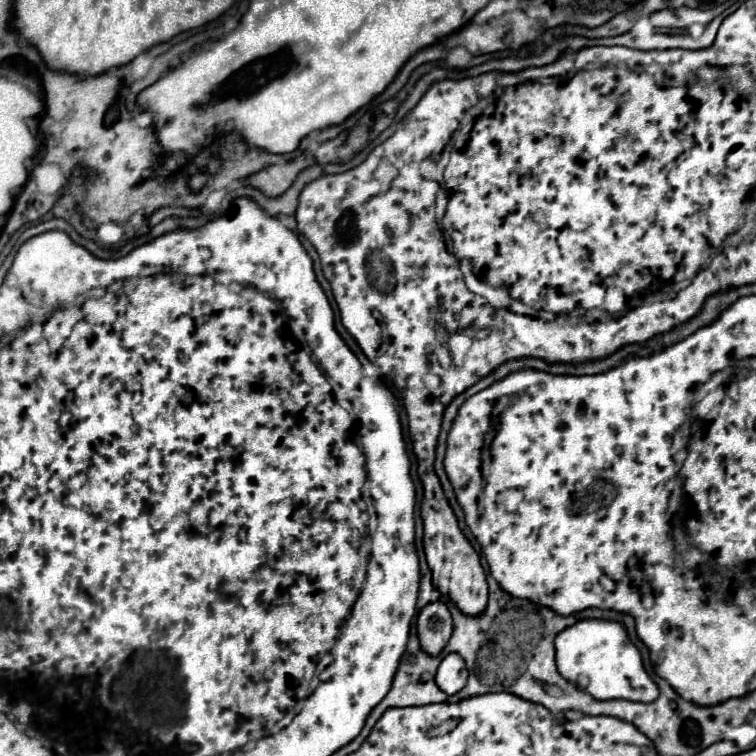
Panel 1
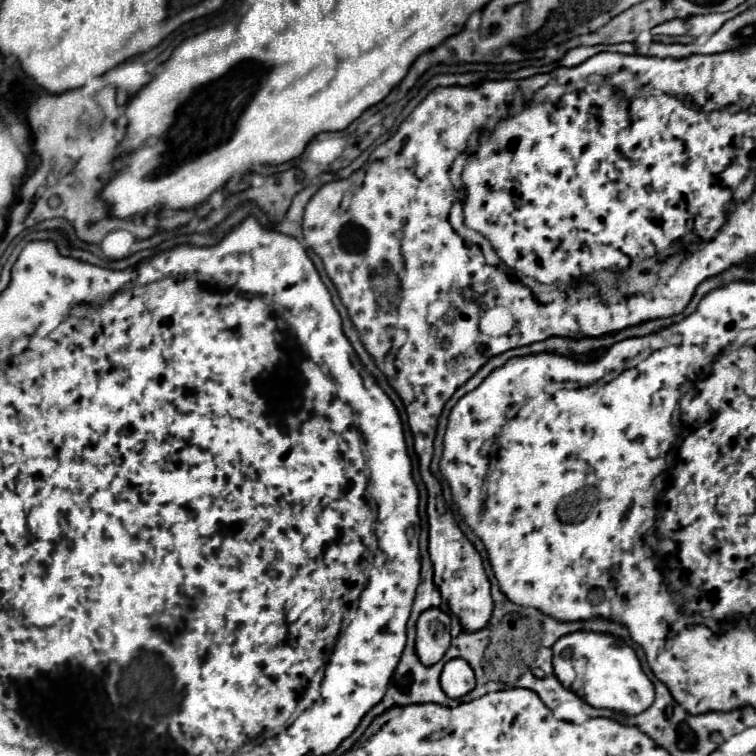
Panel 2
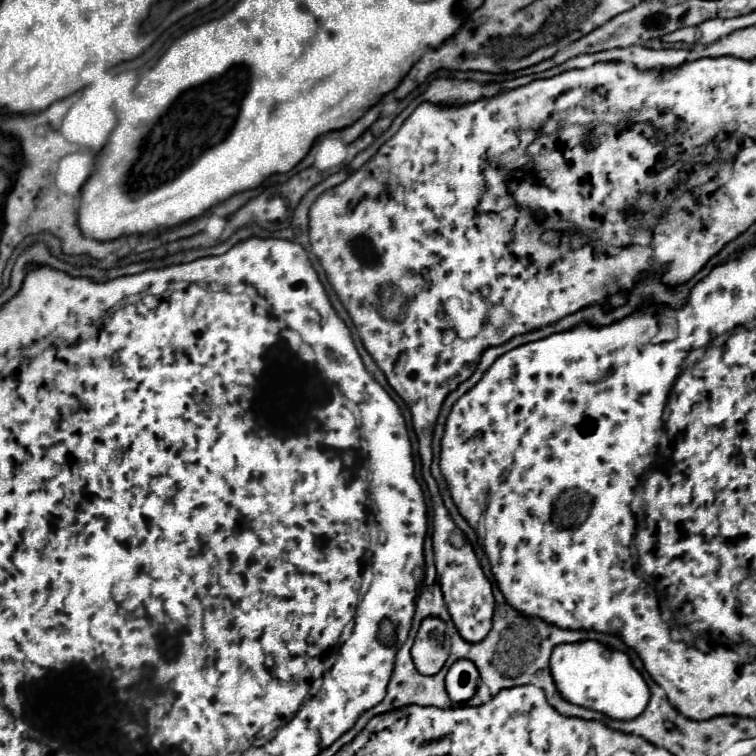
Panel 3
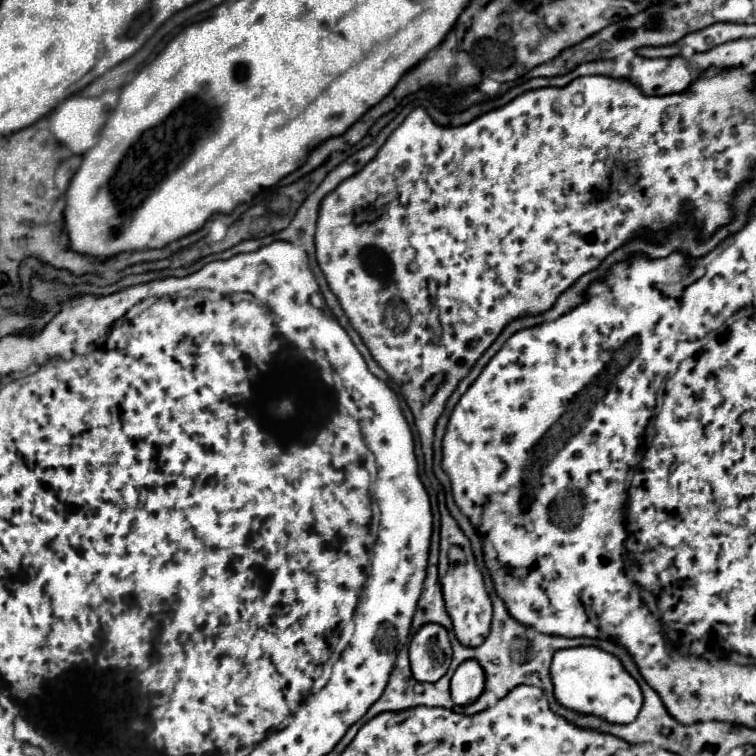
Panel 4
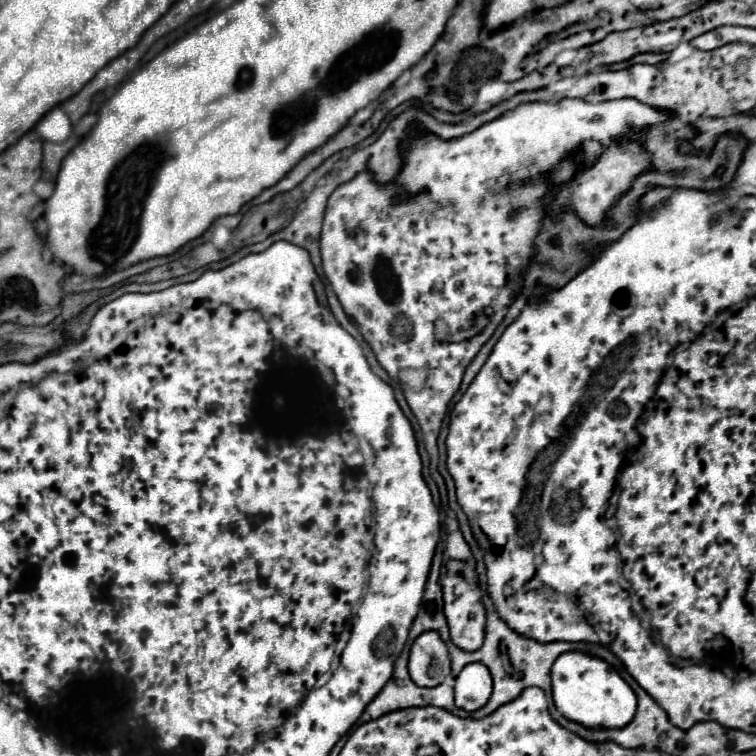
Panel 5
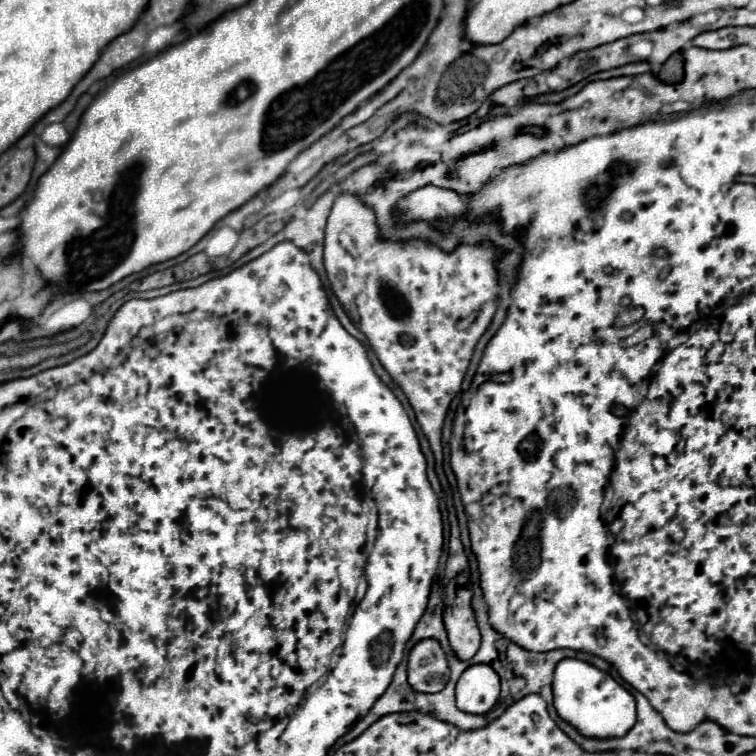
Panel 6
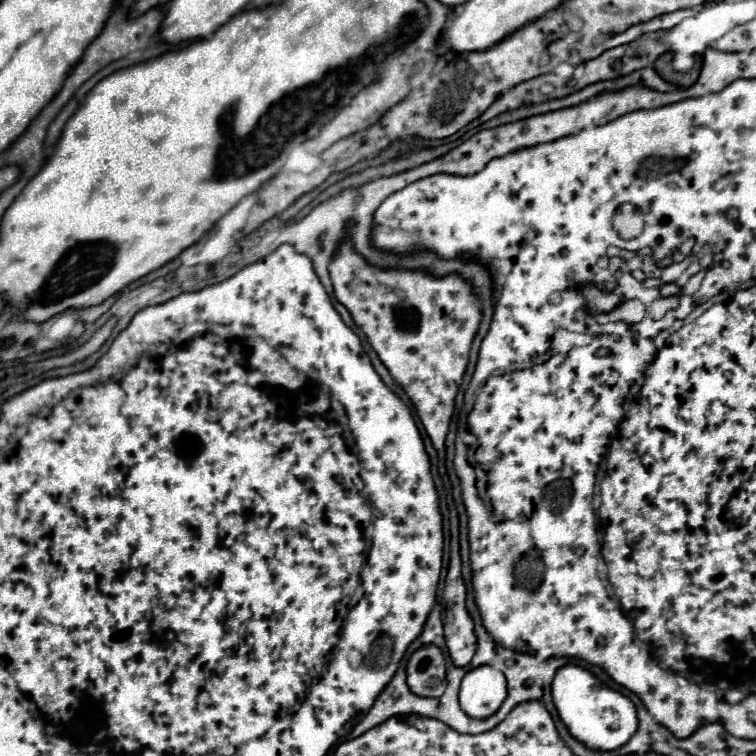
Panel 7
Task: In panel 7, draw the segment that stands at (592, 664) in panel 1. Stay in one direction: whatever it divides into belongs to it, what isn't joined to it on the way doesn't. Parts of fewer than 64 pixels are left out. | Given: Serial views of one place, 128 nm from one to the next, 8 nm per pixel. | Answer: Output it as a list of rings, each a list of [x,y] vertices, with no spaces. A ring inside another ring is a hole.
[[[566,664],[552,680],[552,700],[554,706],[574,738],[594,750],[616,750],[626,744],[638,728],[636,708],[632,700],[618,690],[608,688],[592,672],[582,666]]]

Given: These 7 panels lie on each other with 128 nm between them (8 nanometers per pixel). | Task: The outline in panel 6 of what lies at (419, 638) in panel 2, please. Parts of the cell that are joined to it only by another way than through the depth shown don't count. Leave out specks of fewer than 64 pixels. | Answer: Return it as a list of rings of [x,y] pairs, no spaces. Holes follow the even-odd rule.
[[[432,638],[420,640],[408,656],[408,682],[416,692],[440,692],[450,670],[440,644]]]

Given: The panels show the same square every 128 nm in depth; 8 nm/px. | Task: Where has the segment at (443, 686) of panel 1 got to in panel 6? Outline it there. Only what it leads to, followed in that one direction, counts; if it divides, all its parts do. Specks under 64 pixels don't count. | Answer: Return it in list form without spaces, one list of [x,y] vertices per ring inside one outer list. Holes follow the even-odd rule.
[[[488,664],[468,666],[456,684],[456,704],[462,712],[490,712],[500,698],[498,674]]]

